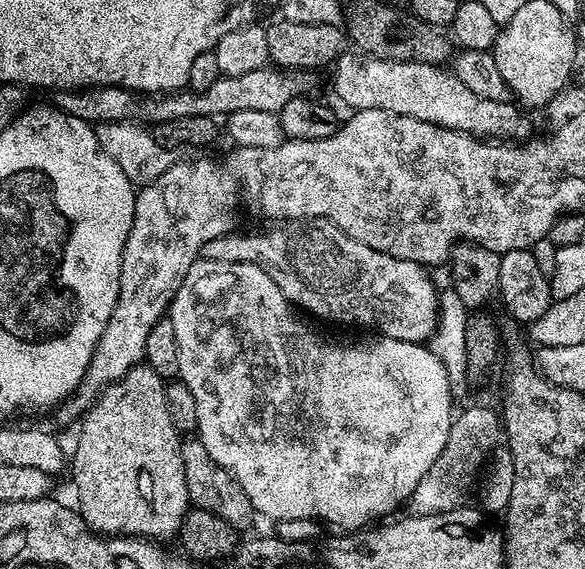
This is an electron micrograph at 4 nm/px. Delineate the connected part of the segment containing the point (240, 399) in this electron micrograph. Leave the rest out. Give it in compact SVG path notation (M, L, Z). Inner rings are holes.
M198 258L190 266L190 270L186 274L186 278L182 278L182 286L178 286L176 296L170 305L170 319L174 326L174 338L178 342L178 366L180 367L179 379L183 380L186 386L190 386L190 394L194 394L194 402L198 402L198 422L196 423L196 432L198 438L202 442L202 446L206 446L206 454L210 454L210 458L214 458L214 462L218 462L218 466L226 469L230 475L236 479L238 486L242 486L242 490L246 490L246 498L250 498L253 509L257 513L260 512L264 516L269 516L272 522L282 520L314 520L328 524L337 524L340 530L360 530L369 523L371 516L384 516L387 512L392 512L400 503L411 501L412 494L418 482L422 482L422 478L426 474L426 470L430 470L430 466L434 466L434 462L438 462L438 454L442 454L442 446L446 446L446 438L452 429L454 419L454 411L452 412L452 392L454 385L448 380L448 371L444 368L444 363L433 354L431 347L424 344L415 344L414 342L402 342L394 338L386 338L379 334L373 335L373 340L364 340L361 344L335 344L332 340L327 340L324 336L312 332L312 328L303 320L305 317L282 294L282 290L278 290L278 286L274 282L274 278L270 278L270 274L266 274L264 268L258 267L257 264L243 264L242 262L218 262L217 260L205 260Z

